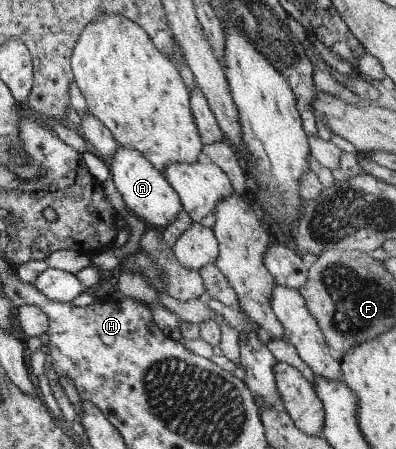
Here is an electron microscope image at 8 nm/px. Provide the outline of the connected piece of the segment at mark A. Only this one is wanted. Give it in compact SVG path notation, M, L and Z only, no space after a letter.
M119 145L108 163L111 180L121 195L127 212L143 220L147 227L163 230L182 209L179 197L165 180L164 173L158 171L137 149Z

